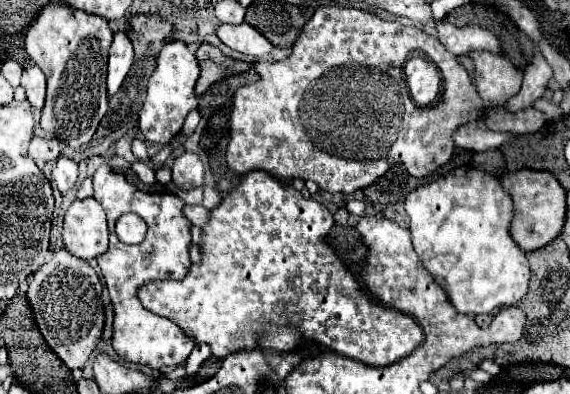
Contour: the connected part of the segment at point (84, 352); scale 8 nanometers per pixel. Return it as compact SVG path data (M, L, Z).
M66 249L54 251L50 259L34 273L26 299L48 347L66 363L68 369L82 369L104 333L102 285L90 263L76 259Z

